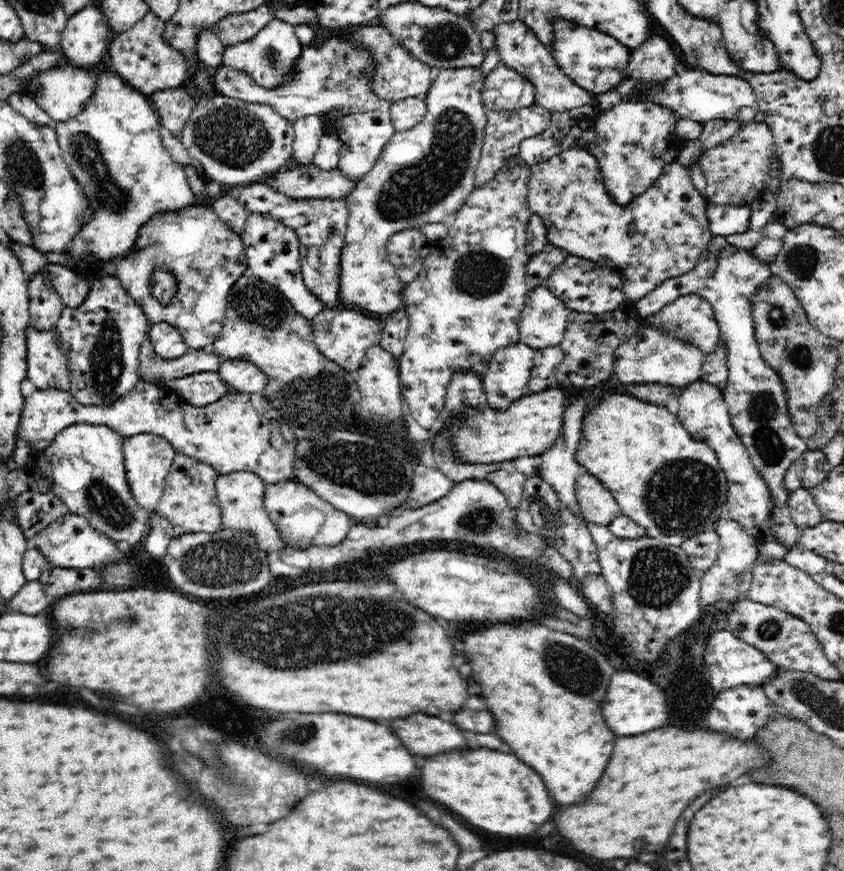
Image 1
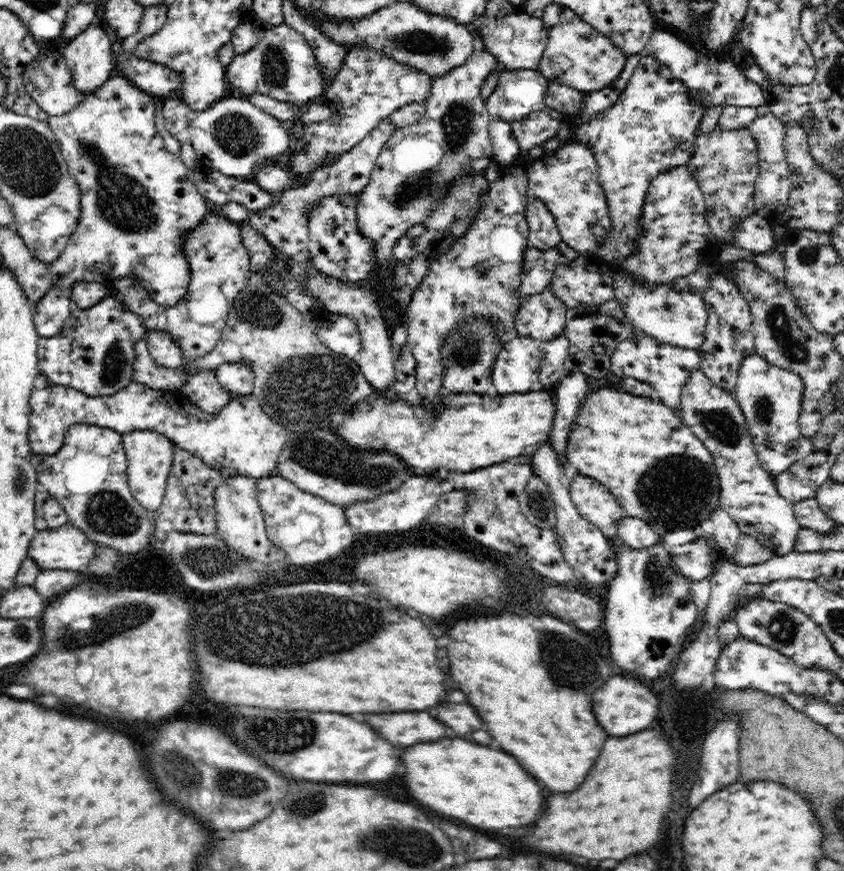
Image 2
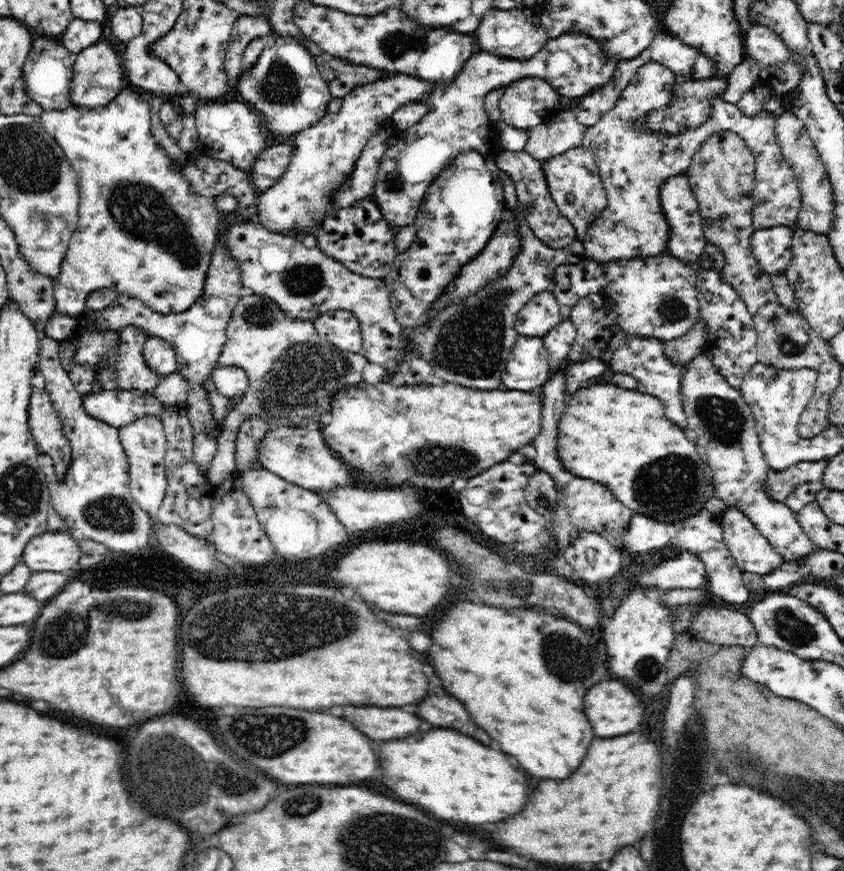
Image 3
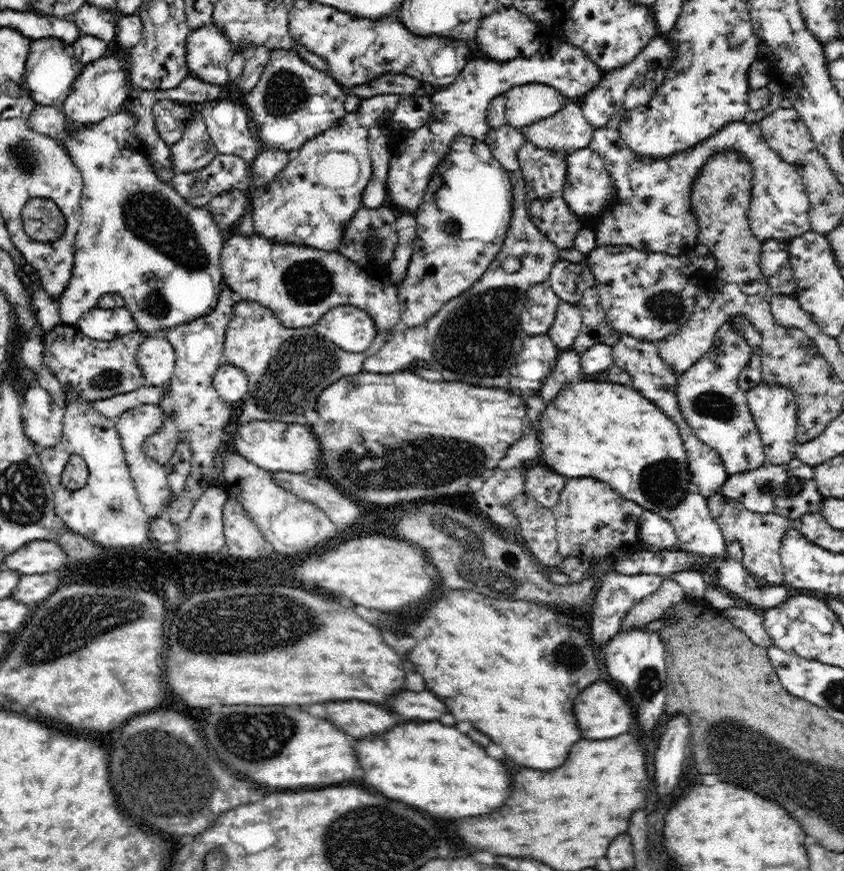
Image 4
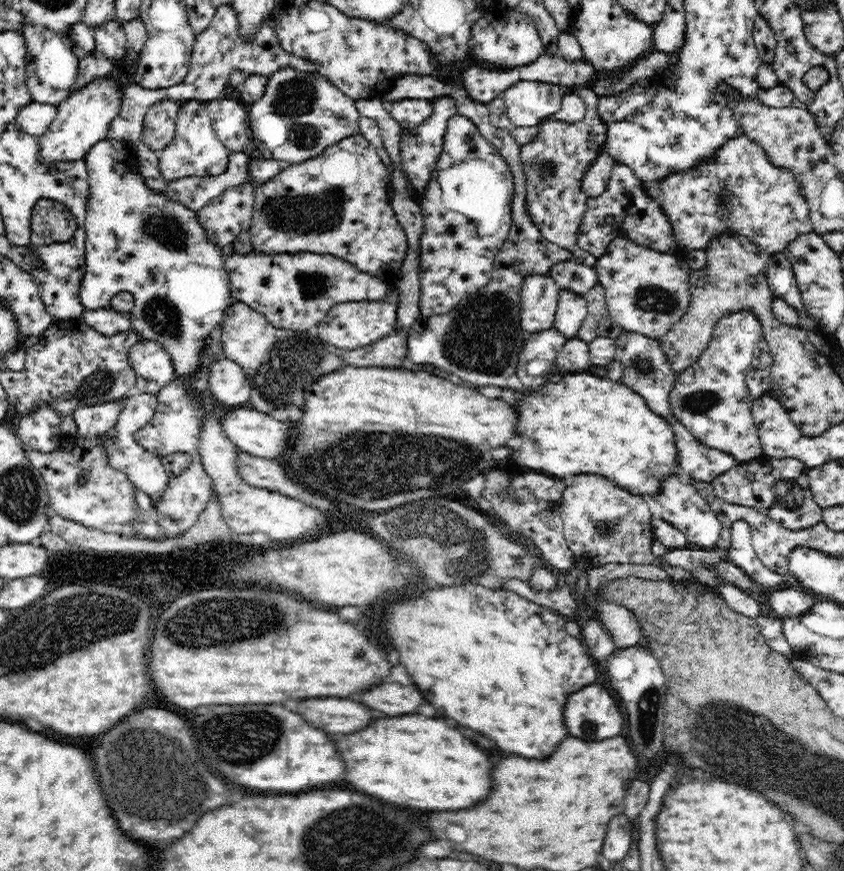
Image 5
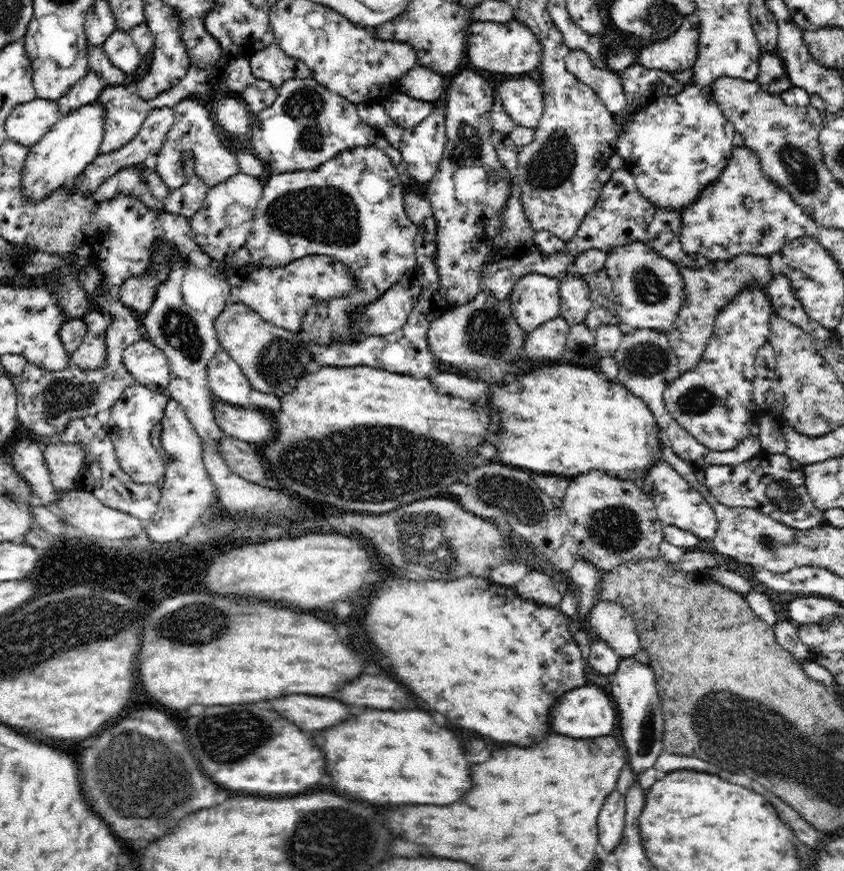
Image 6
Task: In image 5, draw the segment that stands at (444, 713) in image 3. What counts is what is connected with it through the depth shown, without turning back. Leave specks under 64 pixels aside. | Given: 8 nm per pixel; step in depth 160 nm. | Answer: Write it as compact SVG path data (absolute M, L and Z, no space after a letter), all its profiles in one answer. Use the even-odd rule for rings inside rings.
M396 682L392 684L380 684L360 696L356 696L362 704L366 704L372 710L384 712L386 716L402 716L402 714L416 714L418 706L424 704L422 692L418 692L414 686L400 686Z

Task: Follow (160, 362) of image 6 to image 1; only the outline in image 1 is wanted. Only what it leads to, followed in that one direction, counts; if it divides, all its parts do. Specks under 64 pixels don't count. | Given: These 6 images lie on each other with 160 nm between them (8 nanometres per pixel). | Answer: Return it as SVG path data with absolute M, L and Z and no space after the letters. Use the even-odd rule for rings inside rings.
M151 323L149 340L153 344L154 352L164 360L180 358L190 351L180 332L168 323Z

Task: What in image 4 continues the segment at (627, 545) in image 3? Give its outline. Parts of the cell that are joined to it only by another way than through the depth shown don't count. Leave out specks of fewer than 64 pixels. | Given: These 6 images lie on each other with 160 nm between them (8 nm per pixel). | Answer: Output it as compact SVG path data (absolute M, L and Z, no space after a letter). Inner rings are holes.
M645 510L639 518L639 549L649 546L650 549L669 549L676 546L677 536L674 527L668 519L658 513Z

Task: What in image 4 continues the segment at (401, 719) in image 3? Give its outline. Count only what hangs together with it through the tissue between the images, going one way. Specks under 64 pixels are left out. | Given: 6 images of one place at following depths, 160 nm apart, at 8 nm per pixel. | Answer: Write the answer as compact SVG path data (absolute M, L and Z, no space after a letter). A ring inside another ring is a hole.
M330 702L328 720L354 738L366 738L376 732L386 732L396 726L396 716L390 710L368 702Z

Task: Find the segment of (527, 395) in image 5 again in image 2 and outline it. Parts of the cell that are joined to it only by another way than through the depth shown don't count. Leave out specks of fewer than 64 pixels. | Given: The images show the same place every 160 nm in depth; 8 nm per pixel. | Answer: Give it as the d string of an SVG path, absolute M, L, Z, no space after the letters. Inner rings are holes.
M617 387L594 391L576 416L565 458L573 474L596 478L615 496L626 516L647 522L662 536L674 530L697 528L720 508L720 485L710 451L690 427L682 424L682 419L659 400L634 396Z

